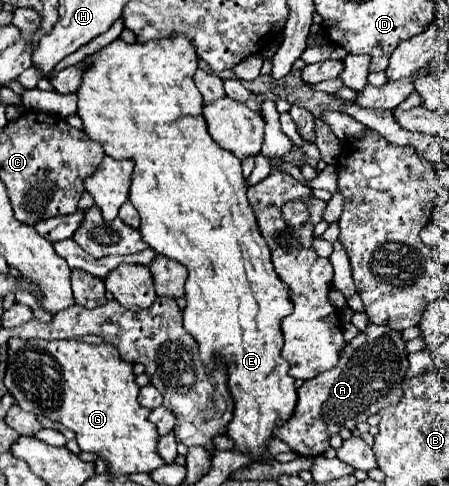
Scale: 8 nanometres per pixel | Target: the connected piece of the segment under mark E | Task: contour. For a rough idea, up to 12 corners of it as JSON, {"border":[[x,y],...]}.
{"border":[[184,35],[112,41],[76,89],[132,159],[140,233],[188,269],[184,329],[228,367],[252,461],[294,413],[292,313],[212,141]]}

